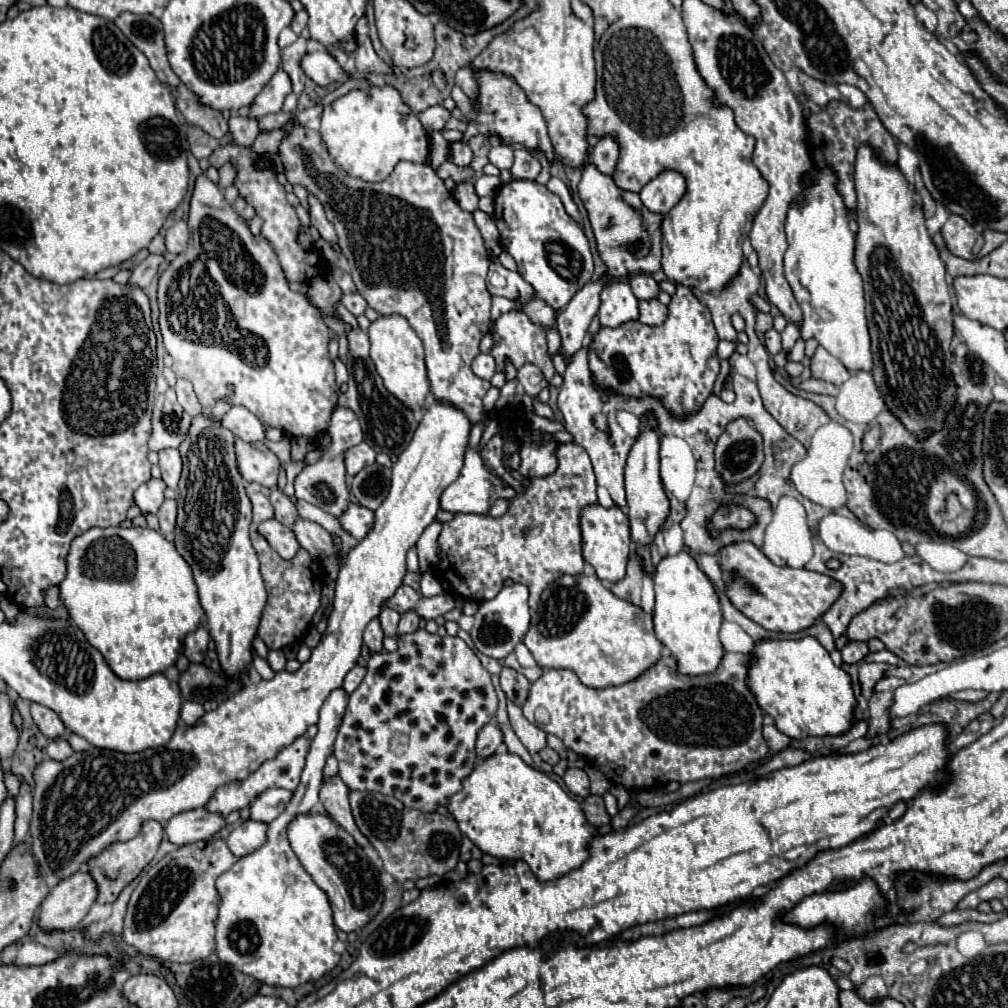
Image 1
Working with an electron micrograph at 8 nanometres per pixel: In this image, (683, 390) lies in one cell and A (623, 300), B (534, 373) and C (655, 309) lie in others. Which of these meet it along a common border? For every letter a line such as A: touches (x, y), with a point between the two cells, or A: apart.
A: touches (619, 325)
B: apart
C: touches (655, 325)

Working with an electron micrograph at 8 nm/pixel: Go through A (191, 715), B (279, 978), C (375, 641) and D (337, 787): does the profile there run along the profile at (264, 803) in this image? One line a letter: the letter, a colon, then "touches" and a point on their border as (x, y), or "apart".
A: apart
B: touches (284, 810)
C: apart
D: apart

